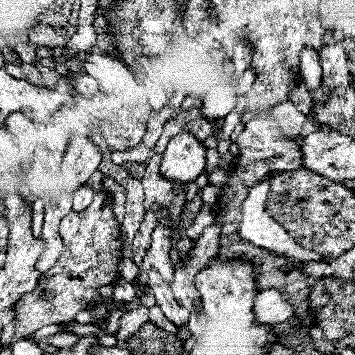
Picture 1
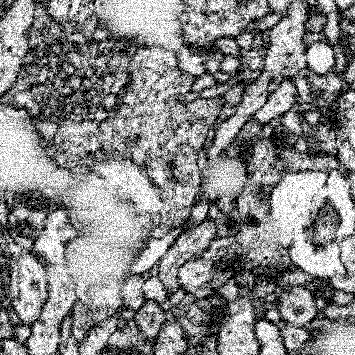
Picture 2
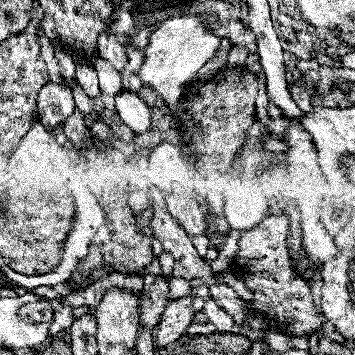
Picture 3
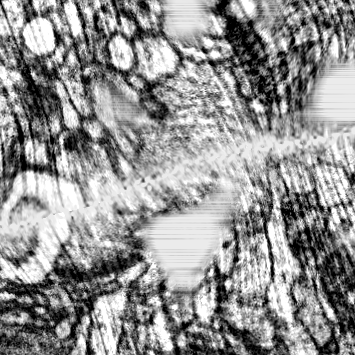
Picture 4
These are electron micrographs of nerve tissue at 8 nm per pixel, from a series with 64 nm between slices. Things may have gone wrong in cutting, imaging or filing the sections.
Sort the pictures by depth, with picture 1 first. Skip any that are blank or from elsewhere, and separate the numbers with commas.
1, 3, 4, 2

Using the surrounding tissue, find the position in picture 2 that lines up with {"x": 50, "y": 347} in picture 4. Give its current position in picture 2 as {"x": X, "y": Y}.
{"x": 307, "y": 352}

